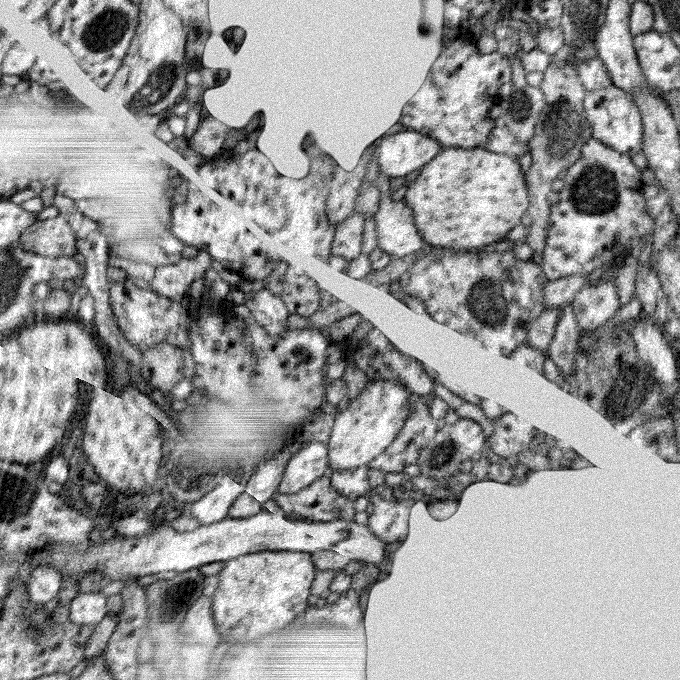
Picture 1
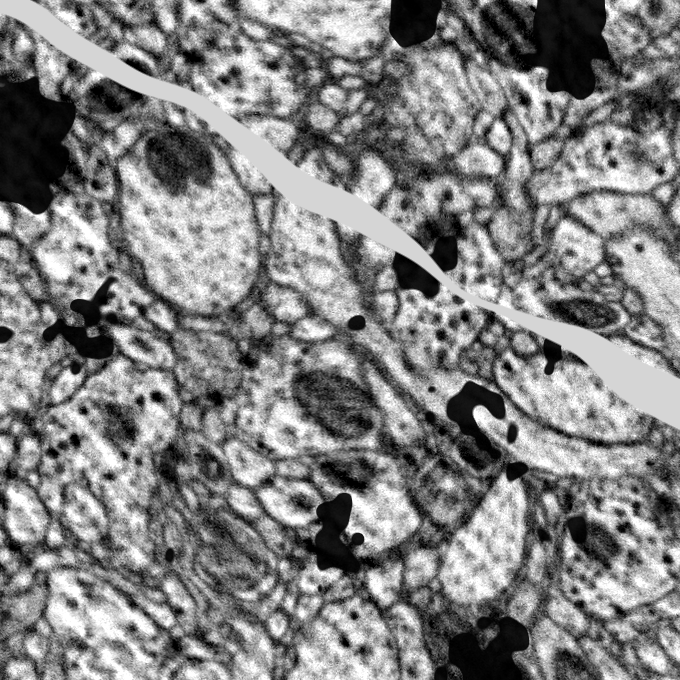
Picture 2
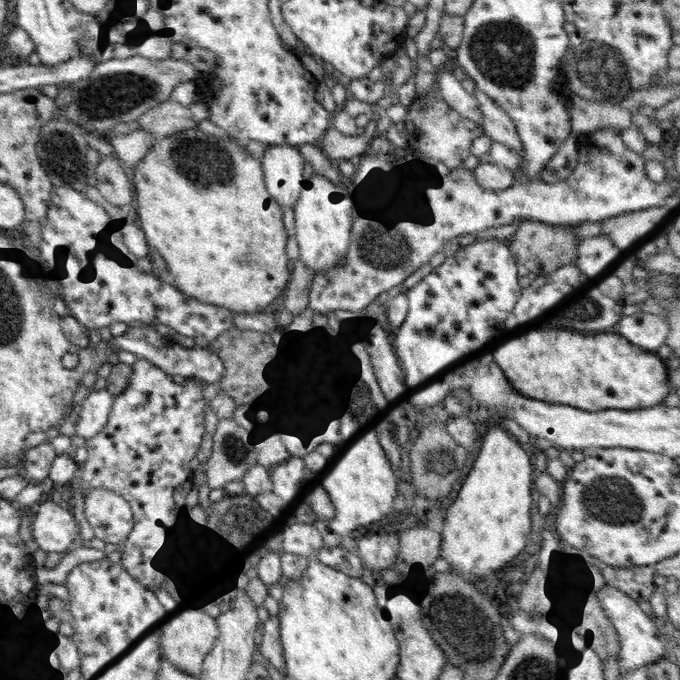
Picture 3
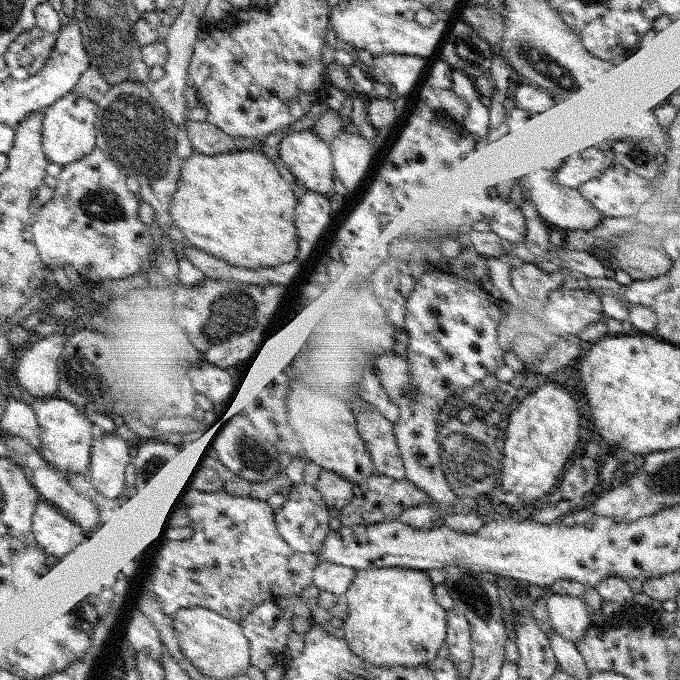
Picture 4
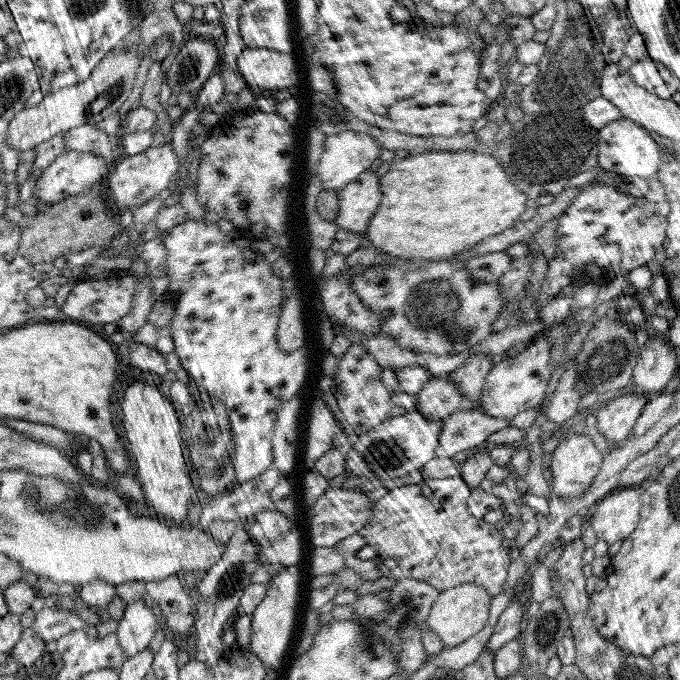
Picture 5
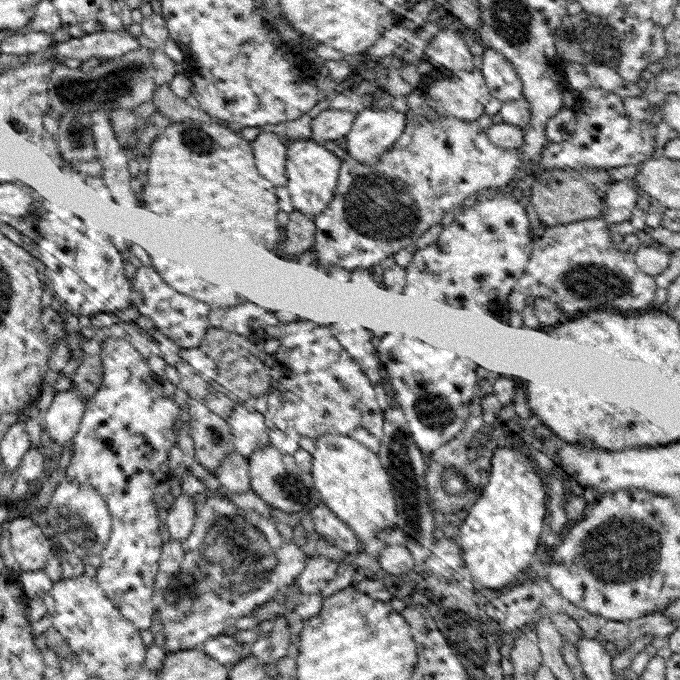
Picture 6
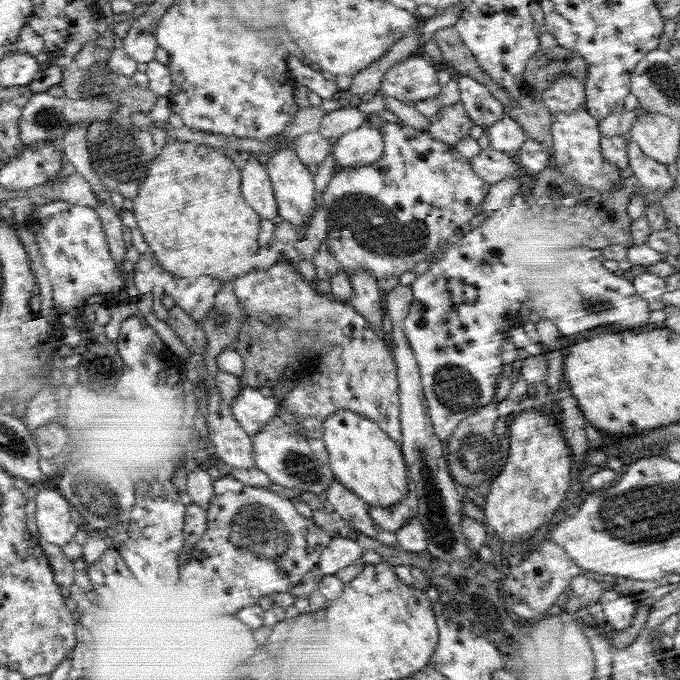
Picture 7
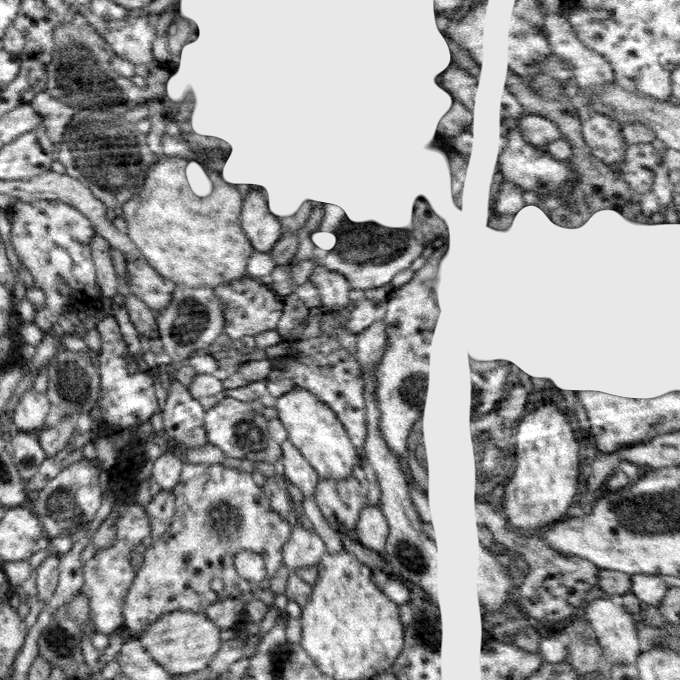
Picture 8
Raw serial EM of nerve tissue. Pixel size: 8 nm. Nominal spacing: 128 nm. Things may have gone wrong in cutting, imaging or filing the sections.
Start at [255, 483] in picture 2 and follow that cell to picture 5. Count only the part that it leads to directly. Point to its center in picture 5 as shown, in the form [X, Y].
[439, 400]

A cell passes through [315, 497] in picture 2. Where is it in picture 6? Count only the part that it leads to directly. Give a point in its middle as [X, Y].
[274, 477]

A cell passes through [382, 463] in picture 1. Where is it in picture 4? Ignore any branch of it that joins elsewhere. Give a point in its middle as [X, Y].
[266, 408]

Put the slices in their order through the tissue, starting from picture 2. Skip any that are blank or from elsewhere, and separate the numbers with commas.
2, 3, 6, 7, 8, 5, 4, 1

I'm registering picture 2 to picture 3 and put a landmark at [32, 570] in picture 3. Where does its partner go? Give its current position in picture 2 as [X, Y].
[9, 570]

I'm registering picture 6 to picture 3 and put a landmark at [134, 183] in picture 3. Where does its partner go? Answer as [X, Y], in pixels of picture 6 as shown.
[136, 159]

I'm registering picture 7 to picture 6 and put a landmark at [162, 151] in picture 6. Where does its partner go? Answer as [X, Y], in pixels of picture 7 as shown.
[143, 168]

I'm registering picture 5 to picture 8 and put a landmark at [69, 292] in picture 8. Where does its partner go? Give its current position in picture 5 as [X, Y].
[604, 273]

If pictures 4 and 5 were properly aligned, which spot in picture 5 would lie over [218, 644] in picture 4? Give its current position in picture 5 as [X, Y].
[455, 610]

